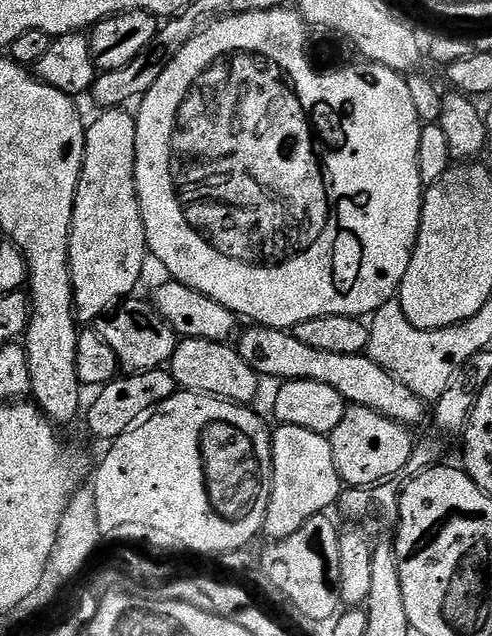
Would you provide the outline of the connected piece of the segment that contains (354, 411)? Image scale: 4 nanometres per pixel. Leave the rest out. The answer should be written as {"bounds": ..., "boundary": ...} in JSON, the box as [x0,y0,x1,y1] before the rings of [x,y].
{"bounds":[329,404,415,488],"boundary":[[[354,404],[346,407],[339,426],[329,433],[331,458],[335,458],[335,470],[342,485],[351,488],[373,488],[389,482],[392,476],[401,476],[415,447],[415,439],[408,427],[375,410],[367,410]]]}

